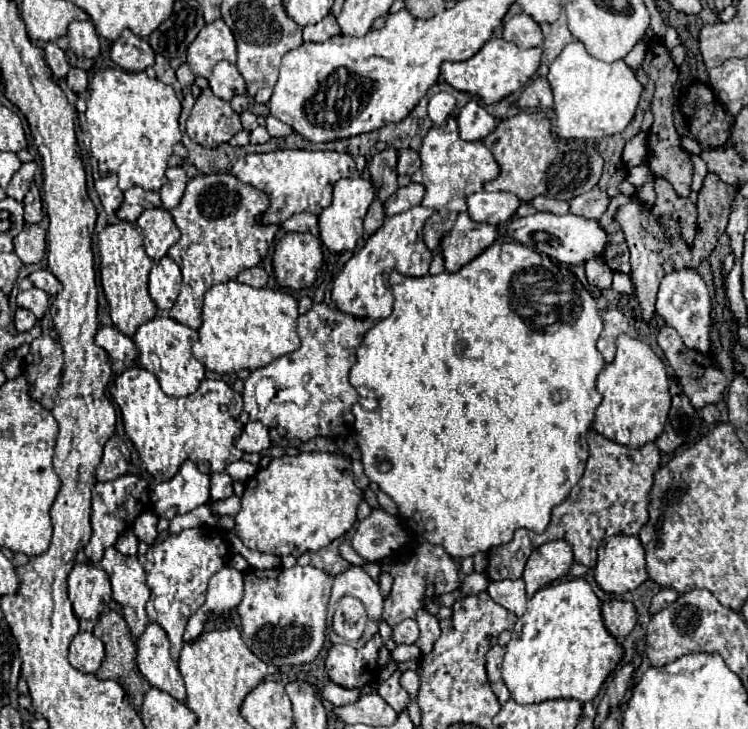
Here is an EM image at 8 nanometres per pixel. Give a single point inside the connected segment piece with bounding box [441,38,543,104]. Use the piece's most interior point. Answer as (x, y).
(499, 67)

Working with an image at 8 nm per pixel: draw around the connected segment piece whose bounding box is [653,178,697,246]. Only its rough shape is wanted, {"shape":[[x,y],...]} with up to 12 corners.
{"shape":[[665,178],[655,180],[655,218],[673,218],[681,238],[693,244],[697,208]]}

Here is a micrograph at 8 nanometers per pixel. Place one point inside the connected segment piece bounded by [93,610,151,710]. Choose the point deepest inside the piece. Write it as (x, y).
(119, 664)

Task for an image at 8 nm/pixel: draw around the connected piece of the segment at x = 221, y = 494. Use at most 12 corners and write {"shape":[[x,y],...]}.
{"shape":[[227,472],[211,474],[211,500],[233,494],[233,480]]}

